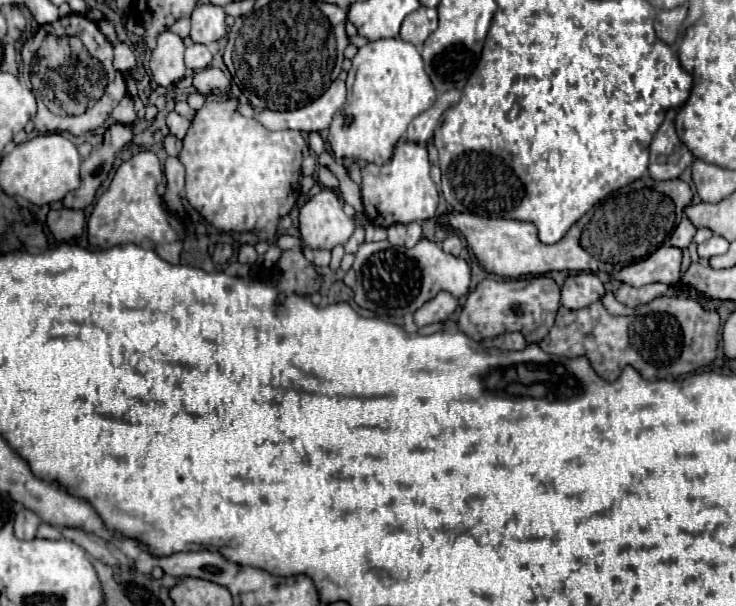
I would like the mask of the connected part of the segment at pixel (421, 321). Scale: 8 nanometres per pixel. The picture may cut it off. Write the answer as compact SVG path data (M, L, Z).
M440 292L436 298L428 300L420 310L414 312L414 322L418 328L434 322L442 322L456 310L456 306L458 306L458 300L452 294Z

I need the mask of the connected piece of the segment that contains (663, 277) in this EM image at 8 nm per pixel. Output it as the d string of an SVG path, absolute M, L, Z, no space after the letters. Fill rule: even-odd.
M660 246L648 258L634 262L632 266L626 266L624 270L620 270L616 278L630 286L646 286L652 282L674 286L674 284L680 284L682 280L680 264L682 264L680 248Z

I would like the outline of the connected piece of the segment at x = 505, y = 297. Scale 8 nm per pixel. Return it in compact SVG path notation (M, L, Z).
M548 276L530 278L486 278L476 290L468 294L468 300L460 312L458 328L472 340L498 336L502 332L522 332L526 342L540 342L554 324L554 316L560 308L560 288Z

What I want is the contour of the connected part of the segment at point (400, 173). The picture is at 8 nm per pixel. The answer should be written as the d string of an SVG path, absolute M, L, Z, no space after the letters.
M398 142L394 156L388 164L366 164L362 168L360 194L364 202L364 214L374 226L392 226L430 220L438 208L438 190L430 178L430 162L424 146L414 142Z

